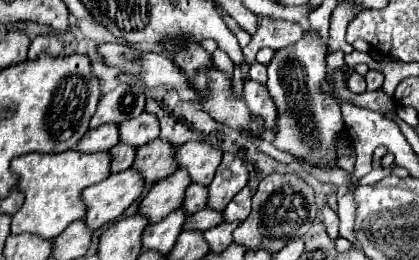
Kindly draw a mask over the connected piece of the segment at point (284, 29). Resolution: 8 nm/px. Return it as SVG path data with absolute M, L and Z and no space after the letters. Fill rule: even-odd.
M260 16L258 32L252 36L252 42L246 48L242 48L246 62L240 64L240 70L242 70L244 78L248 78L248 70L250 70L250 66L246 66L246 64L254 62L254 54L260 48L268 46L268 48L280 50L280 48L296 44L302 38L302 34L304 34L304 30L296 22L282 22L282 20L272 20L272 18Z

